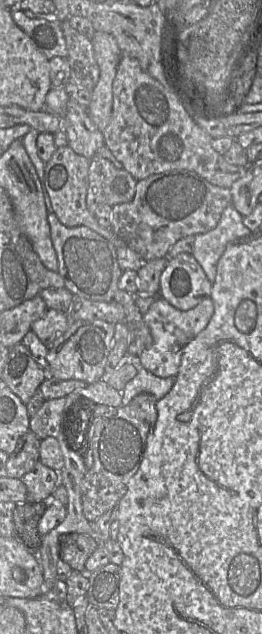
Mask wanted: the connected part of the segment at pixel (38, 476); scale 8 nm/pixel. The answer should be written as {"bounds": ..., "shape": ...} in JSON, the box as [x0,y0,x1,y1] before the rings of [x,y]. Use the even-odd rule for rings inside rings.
{"bounds":[24,461,59,501],"shape":[[[38,461],[33,469],[26,473],[24,482],[28,499],[33,501],[50,501],[54,489],[59,484],[59,472]]]}

